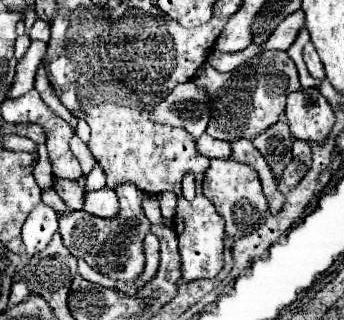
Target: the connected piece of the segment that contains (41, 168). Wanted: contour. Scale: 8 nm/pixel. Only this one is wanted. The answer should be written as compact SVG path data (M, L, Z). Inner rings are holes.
M38 145L38 163L34 167L34 177L36 177L36 183L42 187L42 189L50 189L52 183L54 183L54 177L52 177L52 171L50 171L50 161L48 161L48 153L46 153L46 145Z

